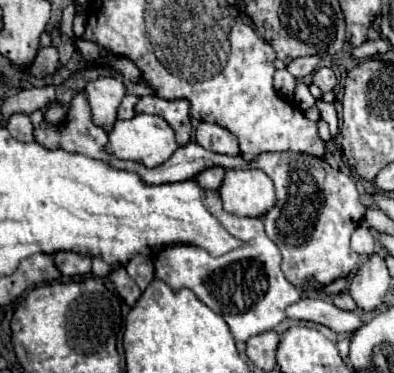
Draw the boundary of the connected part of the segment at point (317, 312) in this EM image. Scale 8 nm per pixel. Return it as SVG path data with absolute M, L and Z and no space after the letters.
M303 297L301 301L287 309L287 317L321 323L343 335L349 335L363 325L361 315L353 311L343 311L335 307L331 301L325 301L321 297Z

